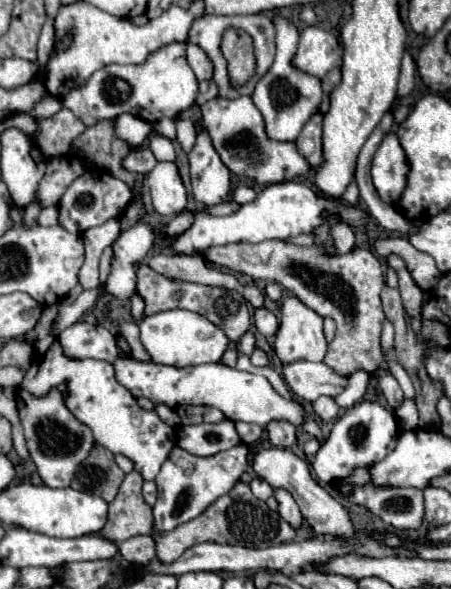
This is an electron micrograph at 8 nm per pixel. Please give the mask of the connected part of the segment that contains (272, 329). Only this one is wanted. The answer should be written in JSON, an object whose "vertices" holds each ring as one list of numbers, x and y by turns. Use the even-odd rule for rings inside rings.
{"vertices":[[257,308,255,310,255,326,257,326,257,330,263,334,263,336,275,336,277,334,277,326,279,326,279,322,277,322,277,318,275,318,275,314,273,312,269,312,269,310,265,310,265,308]]}

